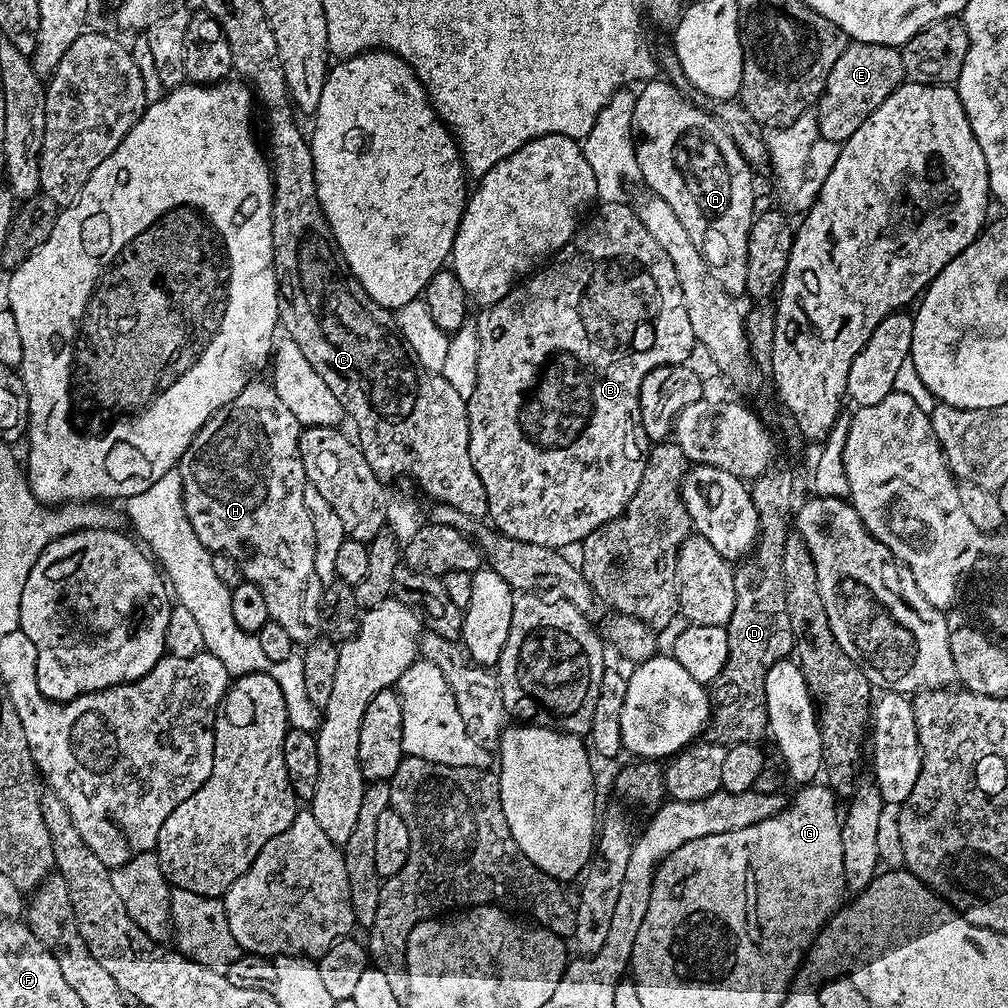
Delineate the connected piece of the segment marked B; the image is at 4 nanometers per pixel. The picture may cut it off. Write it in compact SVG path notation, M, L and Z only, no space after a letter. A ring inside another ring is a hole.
M628 202L601 203L599 205L601 207L600 212L594 213L592 221L588 225L585 223L583 227L577 230L569 244L564 245L559 252L551 257L550 262L543 265L543 268L545 268L542 272L540 272L541 270L533 271L527 279L517 283L516 287L507 296L504 296L498 302L479 309L480 317L476 320L476 385L472 388L472 396L470 392L467 397L468 425L470 426L470 462L474 462L474 470L478 474L478 478L482 478L482 486L486 490L486 498L488 499L487 519L501 537L509 540L521 540L523 543L534 543L538 546L564 550L567 544L579 545L584 537L592 533L598 526L602 526L606 522L613 520L618 514L622 514L622 510L630 502L630 498L634 498L634 490L638 490L638 482L642 482L642 470L644 469L646 440L642 435L640 426L640 387L642 386L642 378L646 378L646 374L650 374L650 370L654 370L658 366L685 363L690 350L697 344L694 326L690 326L690 318L686 314L686 302L682 298L682 286L678 286L678 274L674 274L674 262L670 262L666 250L662 250L662 246L658 246L658 242L654 242L654 238L650 238L650 230L646 230L646 226L638 218L636 208L629 204Z

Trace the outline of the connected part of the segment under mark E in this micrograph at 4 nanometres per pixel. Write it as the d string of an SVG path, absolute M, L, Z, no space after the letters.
M852 40L842 50L838 62L834 62L834 70L830 70L824 88L820 91L819 101L814 108L816 125L821 137L825 141L827 139L837 140L837 142L849 140L854 134L854 130L858 130L858 126L862 126L865 118L874 114L874 110L878 110L878 106L882 106L882 102L886 102L886 98L890 98L890 94L894 94L894 90L905 83L905 80L899 47L891 44L871 44L861 40Z

